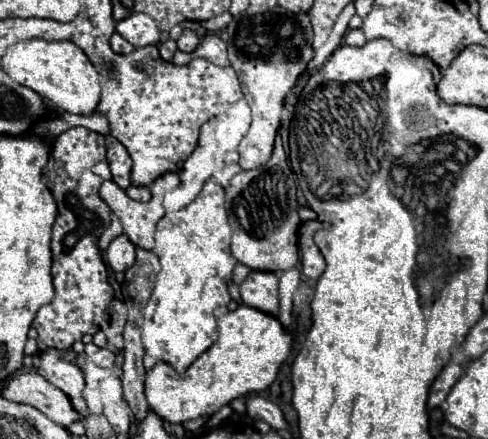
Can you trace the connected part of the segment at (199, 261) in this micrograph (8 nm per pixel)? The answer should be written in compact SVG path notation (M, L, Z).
M212 177L206 181L204 189L198 197L182 207L176 213L168 213L160 219L156 229L156 247L154 253L160 257L160 273L156 275L152 297L144 307L144 323L142 323L142 343L146 353L150 353L156 361L170 363L178 373L182 373L196 357L200 357L216 339L218 339L218 317L228 313L226 305L230 303L228 281L232 279L236 259L230 257L230 225L226 219L226 201L224 187Z

